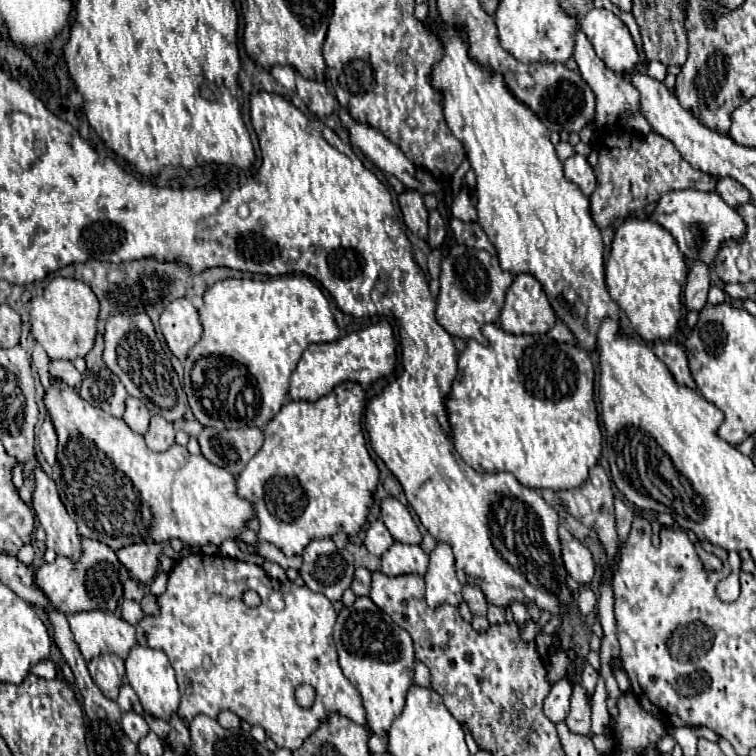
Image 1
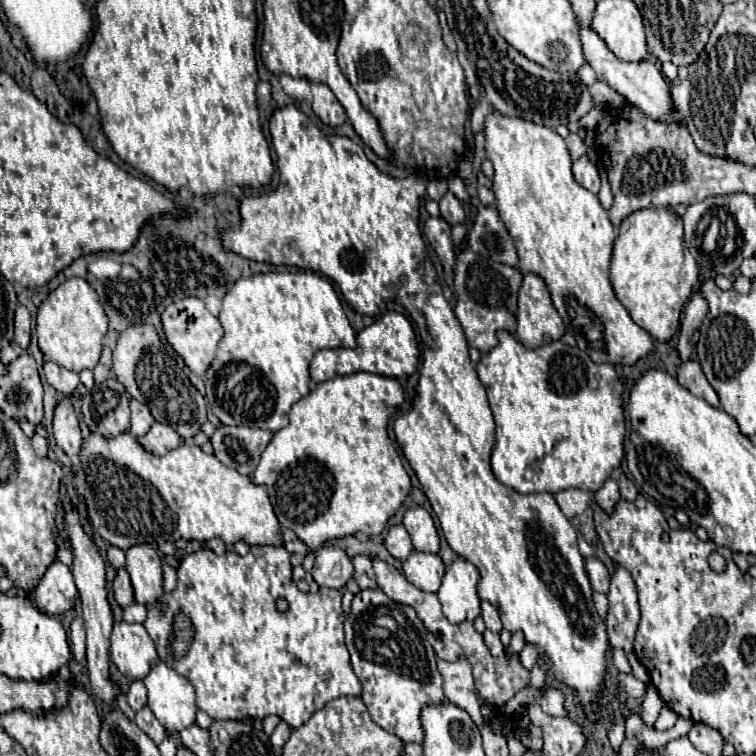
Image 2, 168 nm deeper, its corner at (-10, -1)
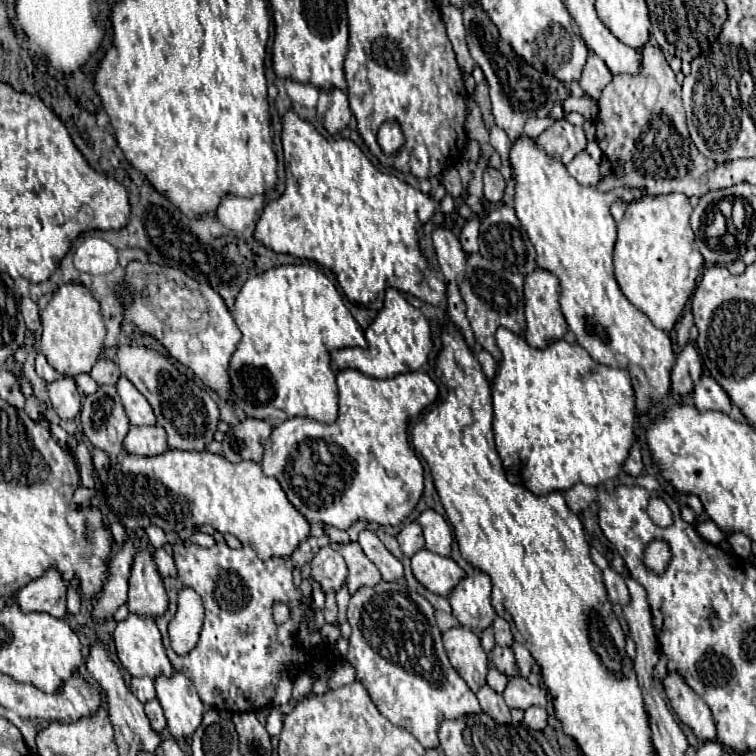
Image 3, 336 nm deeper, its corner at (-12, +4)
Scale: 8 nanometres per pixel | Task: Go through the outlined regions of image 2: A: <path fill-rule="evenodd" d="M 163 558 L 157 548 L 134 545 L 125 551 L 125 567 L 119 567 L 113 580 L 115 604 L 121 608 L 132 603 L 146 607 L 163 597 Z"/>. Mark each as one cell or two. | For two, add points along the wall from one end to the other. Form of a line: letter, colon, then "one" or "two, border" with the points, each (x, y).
A: two, border (125, 567), (131, 584), (135, 601)

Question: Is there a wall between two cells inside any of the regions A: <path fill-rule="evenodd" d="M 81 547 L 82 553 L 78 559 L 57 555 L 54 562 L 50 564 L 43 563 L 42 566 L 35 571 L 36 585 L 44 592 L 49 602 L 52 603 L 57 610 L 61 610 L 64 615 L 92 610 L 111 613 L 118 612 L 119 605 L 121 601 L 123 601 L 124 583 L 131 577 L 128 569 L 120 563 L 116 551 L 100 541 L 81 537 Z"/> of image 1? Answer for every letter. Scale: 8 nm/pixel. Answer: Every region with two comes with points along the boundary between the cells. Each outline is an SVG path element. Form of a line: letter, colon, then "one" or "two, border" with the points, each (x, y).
A: one

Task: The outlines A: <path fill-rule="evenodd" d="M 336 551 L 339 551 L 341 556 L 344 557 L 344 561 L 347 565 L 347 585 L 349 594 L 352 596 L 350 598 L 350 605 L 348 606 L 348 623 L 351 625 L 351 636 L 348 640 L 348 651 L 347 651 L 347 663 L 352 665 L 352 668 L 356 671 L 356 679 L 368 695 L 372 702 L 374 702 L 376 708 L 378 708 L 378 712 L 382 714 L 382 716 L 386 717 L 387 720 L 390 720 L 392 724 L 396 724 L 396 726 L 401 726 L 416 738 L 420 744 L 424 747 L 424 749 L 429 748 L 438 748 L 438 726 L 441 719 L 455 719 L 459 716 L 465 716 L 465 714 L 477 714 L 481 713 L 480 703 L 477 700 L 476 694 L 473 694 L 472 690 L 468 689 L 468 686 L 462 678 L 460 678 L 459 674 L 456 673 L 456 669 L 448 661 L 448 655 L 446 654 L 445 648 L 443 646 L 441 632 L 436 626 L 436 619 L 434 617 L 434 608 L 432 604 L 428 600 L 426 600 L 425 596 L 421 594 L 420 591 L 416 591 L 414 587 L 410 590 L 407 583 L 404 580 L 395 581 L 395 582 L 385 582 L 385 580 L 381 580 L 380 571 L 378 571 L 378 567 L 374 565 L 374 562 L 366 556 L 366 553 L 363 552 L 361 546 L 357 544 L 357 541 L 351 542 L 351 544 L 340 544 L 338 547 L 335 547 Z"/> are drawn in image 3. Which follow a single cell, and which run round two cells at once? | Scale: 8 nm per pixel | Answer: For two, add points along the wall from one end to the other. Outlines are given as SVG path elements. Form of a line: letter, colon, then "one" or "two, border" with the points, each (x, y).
A: two, border (381, 580), (374, 585), (363, 585), (350, 594)

